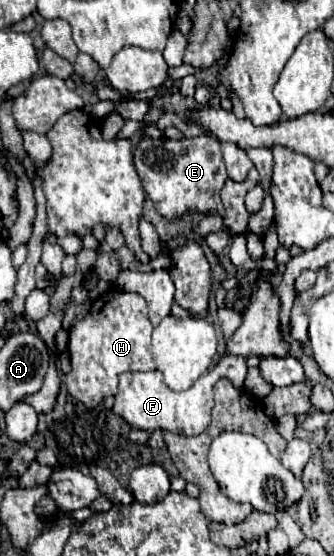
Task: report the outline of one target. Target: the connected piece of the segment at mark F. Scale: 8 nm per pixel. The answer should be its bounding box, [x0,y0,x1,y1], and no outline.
[113,354,247,436]

